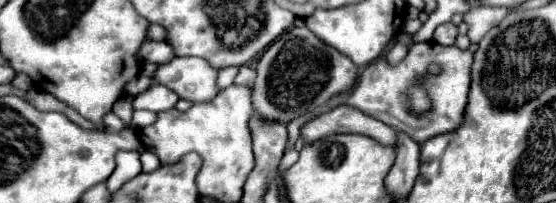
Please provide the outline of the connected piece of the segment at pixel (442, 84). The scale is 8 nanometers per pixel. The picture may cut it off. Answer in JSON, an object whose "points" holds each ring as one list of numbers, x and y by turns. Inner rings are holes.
{"points":[[422,42,422,44,414,44,410,48,410,52,406,54,406,58,396,64,390,66,386,62,386,58,378,58,374,64,366,66,366,70,362,72,358,84,354,86,354,90,350,92,350,98,346,100,350,106,356,106,358,110,366,112,368,116,374,116,378,120,382,120,384,124,398,128,400,132,406,132,410,138,414,138,416,142,424,142,426,138,434,138,446,132,456,130,462,120,464,120,464,110,468,104,468,90,470,90,470,70,472,70,472,52,470,50,460,50,456,46,440,46,436,42],[430,64,438,64,441,70,436,76,430,76,426,80,426,90,428,96,432,98,432,110,424,116,416,116,410,114,406,110,406,88,412,86,418,78,422,78,426,74,426,68]]}

